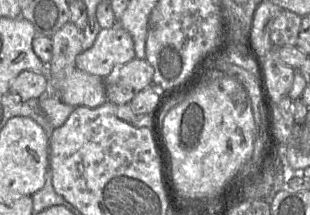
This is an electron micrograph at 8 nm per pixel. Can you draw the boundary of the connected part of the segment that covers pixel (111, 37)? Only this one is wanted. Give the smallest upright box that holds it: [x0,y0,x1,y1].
[76,24,135,78]

